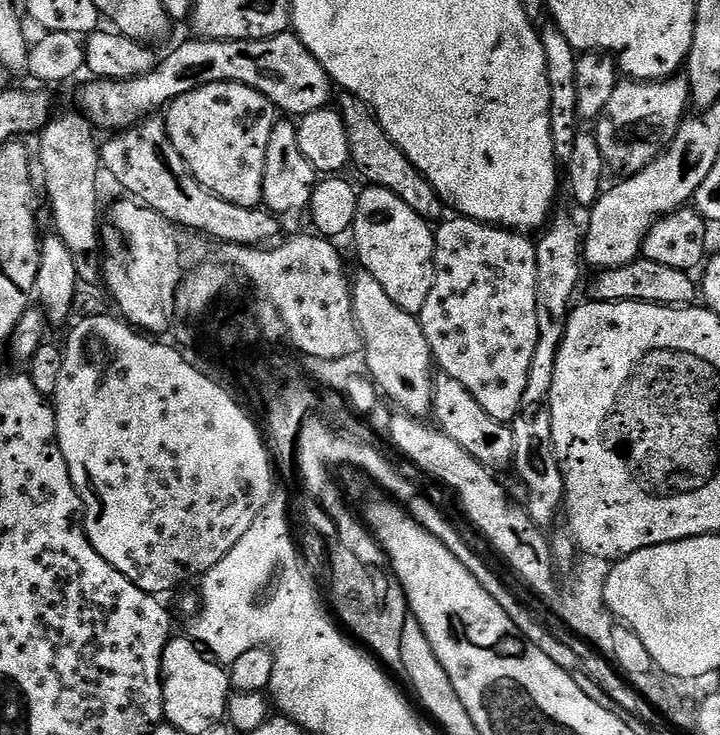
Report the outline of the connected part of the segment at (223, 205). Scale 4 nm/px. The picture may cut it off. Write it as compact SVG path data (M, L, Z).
M145 118L132 128L126 128L123 132L117 132L111 138L105 139L102 144L102 168L108 172L125 188L129 197L135 198L146 208L153 208L162 218L169 220L171 224L179 224L180 227L191 230L196 234L203 234L213 241L222 244L242 244L245 246L264 246L275 241L280 228L276 225L277 217L263 207L247 208L238 206L234 202L226 202L222 197L215 196L210 189L202 186L198 178L190 170L190 166L174 150L174 146L168 137L168 126L163 119Z

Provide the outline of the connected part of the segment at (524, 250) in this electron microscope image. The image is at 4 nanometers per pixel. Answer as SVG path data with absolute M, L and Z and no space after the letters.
M455 218L456 220L445 219L435 229L436 237L436 281L430 290L430 298L426 298L426 306L422 306L419 314L420 325L426 334L426 342L432 351L432 359L435 367L441 373L450 378L455 378L474 394L474 402L490 414L490 418L511 422L515 420L518 410L522 406L522 394L526 394L526 382L530 378L530 362L534 362L534 350L538 346L540 327L538 326L538 306L536 305L536 244L527 235L515 230L509 230L491 224L482 224L479 220L467 218Z

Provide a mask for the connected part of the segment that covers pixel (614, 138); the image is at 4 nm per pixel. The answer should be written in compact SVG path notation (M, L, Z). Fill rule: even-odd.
M628 78L617 83L614 94L610 94L610 102L606 102L602 115L594 124L594 135L605 165L611 171L613 168L616 172L624 172L620 174L625 177L633 176L635 172L640 172L646 166L650 166L671 146L672 139L678 134L680 124L689 111L687 108L690 108L687 79L669 78L659 82L641 82Z

